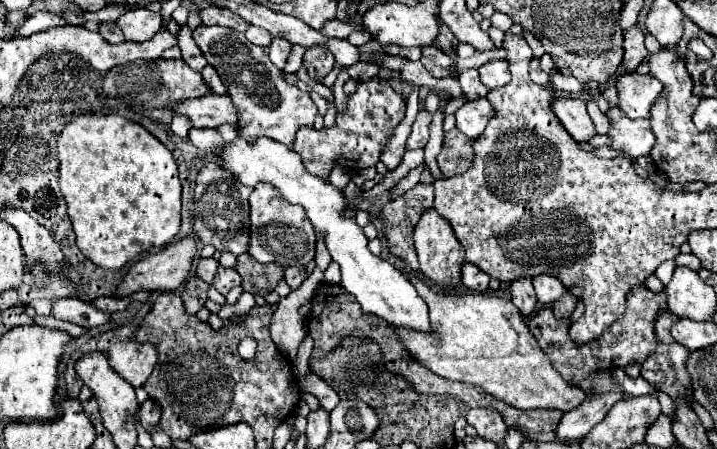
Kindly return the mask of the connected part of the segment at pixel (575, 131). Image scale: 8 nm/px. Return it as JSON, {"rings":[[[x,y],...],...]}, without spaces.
{"rings":[[[559,98],[553,104],[553,110],[565,130],[577,140],[577,142],[589,142],[597,132],[595,126],[587,114],[587,106],[583,100],[573,98]]]}

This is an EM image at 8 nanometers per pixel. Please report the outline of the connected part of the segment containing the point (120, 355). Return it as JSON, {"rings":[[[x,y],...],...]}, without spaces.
{"rings":[[[119,342],[115,344],[107,354],[109,366],[133,388],[139,388],[145,384],[145,380],[151,376],[155,362],[157,362],[157,350],[153,344],[139,344],[139,342]]]}

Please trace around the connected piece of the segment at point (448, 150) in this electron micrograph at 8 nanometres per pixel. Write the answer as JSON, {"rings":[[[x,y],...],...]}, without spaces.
{"rings":[[[456,127],[445,133],[437,164],[443,176],[451,178],[463,174],[471,166],[474,157],[473,140],[461,133]]]}

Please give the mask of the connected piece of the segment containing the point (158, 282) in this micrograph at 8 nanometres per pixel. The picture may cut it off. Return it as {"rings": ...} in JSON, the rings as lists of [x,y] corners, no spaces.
{"rings":[[[191,236],[165,246],[157,254],[149,254],[147,258],[133,264],[129,274],[121,280],[117,296],[123,298],[133,292],[139,292],[139,290],[145,290],[145,292],[173,292],[173,290],[177,290],[187,280],[187,276],[191,272],[191,264],[195,260],[195,254],[197,254],[197,240]]]}

